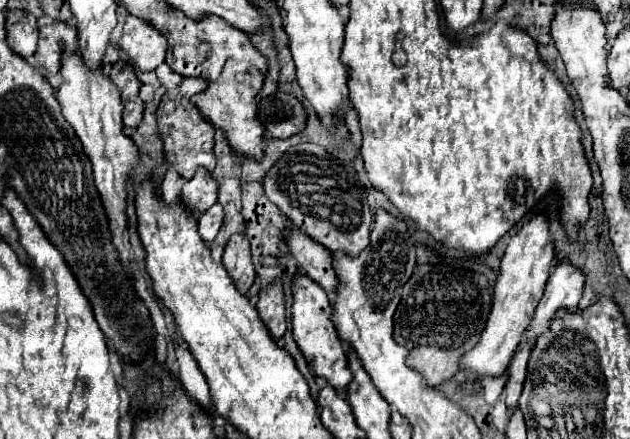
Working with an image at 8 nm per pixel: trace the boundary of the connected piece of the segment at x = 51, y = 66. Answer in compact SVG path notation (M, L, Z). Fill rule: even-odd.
M53 22L51 26L43 26L39 32L39 46L35 50L35 60L47 68L49 72L59 72L61 68L61 42L69 48L75 48L77 32L69 28L65 22Z

